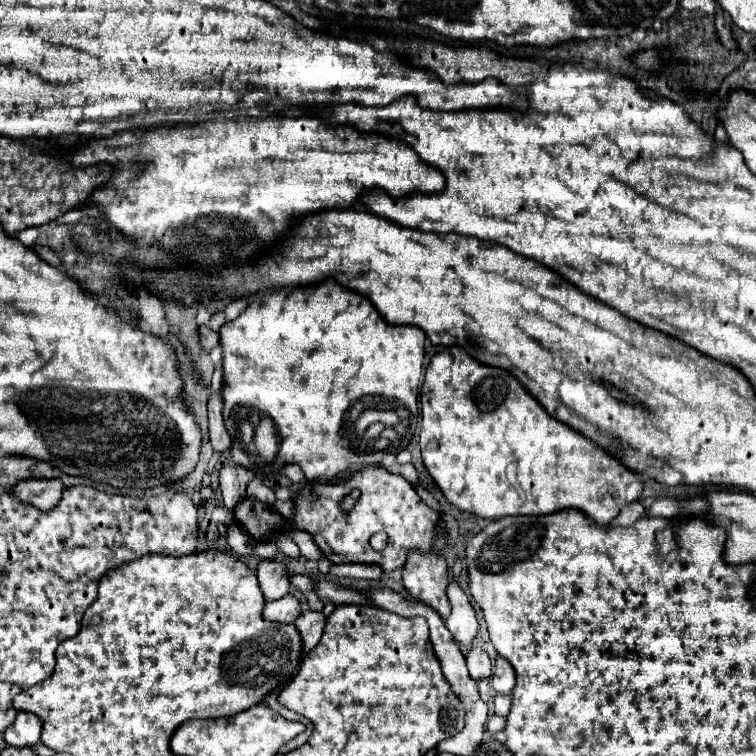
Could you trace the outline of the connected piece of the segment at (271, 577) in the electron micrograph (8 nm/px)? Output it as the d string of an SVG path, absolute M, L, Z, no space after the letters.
M261 560L257 566L257 580L267 602L279 600L289 592L289 574L285 562Z

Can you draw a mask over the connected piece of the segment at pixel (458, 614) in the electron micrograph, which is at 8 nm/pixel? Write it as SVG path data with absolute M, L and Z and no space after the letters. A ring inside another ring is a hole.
M455 582L449 584L447 596L451 602L451 616L445 624L447 624L449 632L453 634L453 640L461 648L469 648L479 632L479 622L475 618L475 610L469 604L467 594Z

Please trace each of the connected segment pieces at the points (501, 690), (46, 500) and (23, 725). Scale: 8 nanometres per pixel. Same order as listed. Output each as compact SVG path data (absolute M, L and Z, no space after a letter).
M497 656L495 670L493 670L493 688L495 688L495 692L497 694L511 694L513 686L515 686L513 666L503 656Z
M21 480L11 488L11 494L25 506L49 512L61 500L61 480Z
M19 712L13 726L9 726L3 732L3 738L9 746L35 748L37 742L39 742L39 736L41 736L41 728L43 728L43 724L35 714Z

